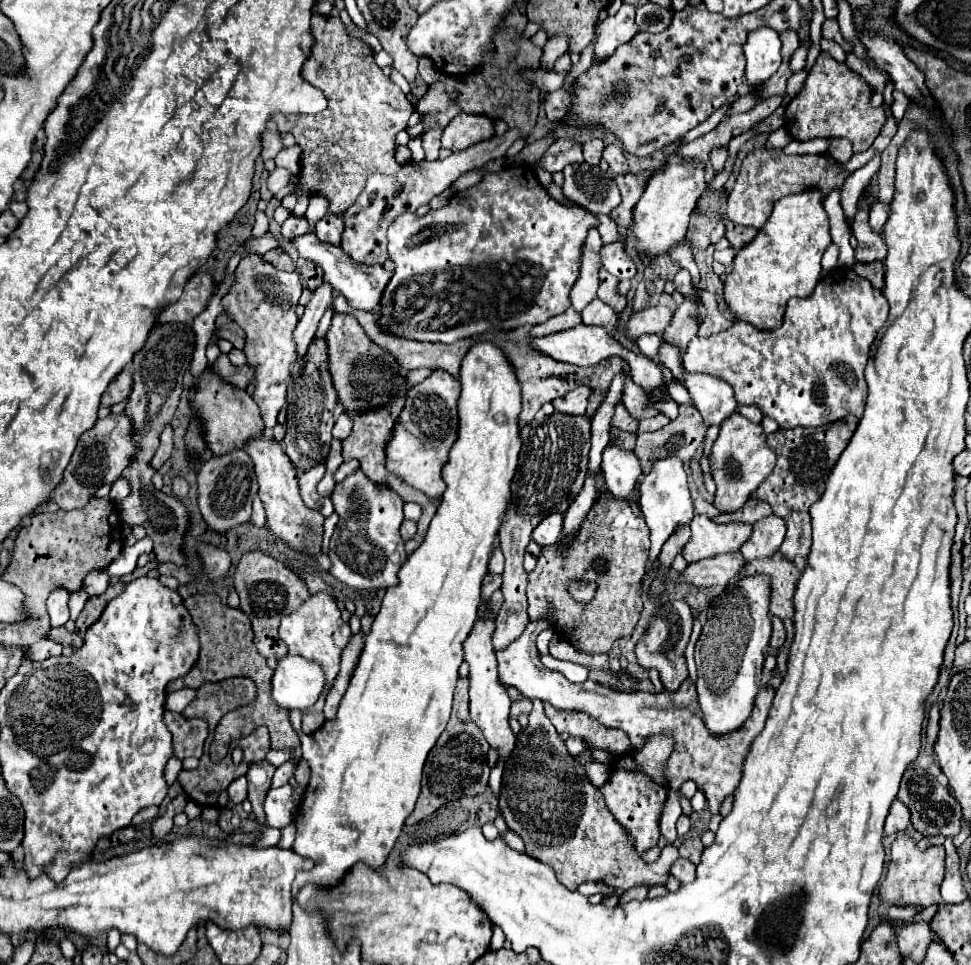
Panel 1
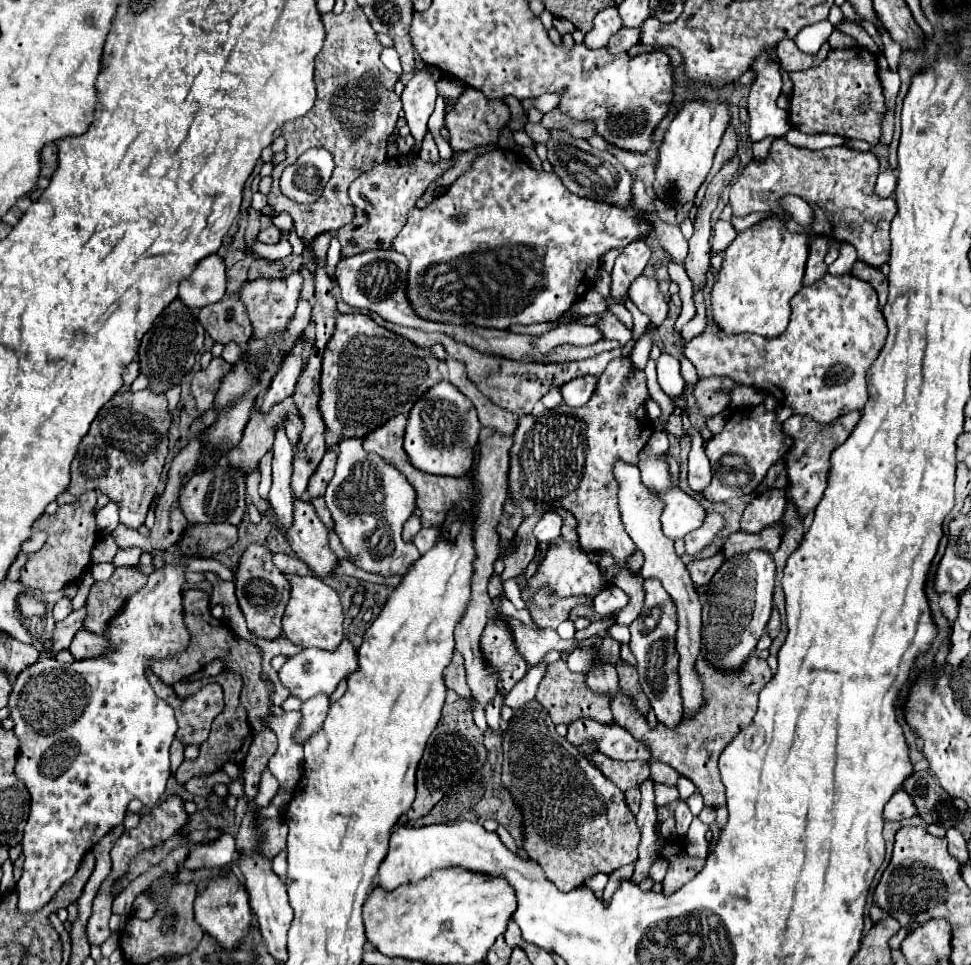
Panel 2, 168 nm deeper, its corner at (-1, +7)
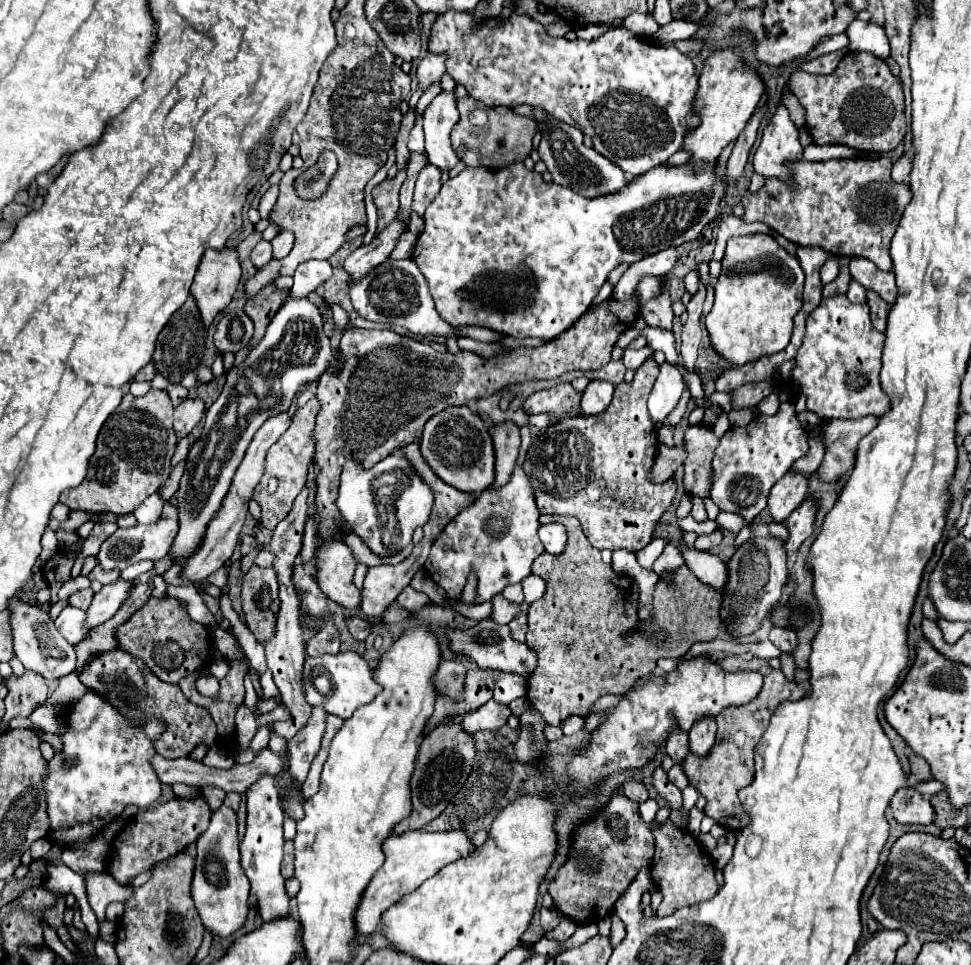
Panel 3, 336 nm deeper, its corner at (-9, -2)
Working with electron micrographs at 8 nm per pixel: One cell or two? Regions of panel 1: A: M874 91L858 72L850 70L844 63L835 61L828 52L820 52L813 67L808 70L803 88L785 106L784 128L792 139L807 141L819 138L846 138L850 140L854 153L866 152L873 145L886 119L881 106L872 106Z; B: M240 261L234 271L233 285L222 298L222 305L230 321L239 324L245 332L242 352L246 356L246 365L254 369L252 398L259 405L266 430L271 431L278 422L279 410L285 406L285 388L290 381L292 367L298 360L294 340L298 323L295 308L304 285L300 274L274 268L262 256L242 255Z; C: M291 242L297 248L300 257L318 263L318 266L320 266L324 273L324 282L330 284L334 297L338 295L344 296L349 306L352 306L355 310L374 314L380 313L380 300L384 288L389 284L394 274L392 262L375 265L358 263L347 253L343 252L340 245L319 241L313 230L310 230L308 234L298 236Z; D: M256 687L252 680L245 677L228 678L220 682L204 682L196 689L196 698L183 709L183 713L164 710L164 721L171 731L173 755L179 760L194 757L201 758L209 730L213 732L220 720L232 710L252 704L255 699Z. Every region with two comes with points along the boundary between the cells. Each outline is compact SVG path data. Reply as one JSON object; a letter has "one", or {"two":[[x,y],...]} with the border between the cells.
{"A":"one","B":"one","C":"one","D":{"two":[[182,713],[186,717],[202,717],[209,729]]}}

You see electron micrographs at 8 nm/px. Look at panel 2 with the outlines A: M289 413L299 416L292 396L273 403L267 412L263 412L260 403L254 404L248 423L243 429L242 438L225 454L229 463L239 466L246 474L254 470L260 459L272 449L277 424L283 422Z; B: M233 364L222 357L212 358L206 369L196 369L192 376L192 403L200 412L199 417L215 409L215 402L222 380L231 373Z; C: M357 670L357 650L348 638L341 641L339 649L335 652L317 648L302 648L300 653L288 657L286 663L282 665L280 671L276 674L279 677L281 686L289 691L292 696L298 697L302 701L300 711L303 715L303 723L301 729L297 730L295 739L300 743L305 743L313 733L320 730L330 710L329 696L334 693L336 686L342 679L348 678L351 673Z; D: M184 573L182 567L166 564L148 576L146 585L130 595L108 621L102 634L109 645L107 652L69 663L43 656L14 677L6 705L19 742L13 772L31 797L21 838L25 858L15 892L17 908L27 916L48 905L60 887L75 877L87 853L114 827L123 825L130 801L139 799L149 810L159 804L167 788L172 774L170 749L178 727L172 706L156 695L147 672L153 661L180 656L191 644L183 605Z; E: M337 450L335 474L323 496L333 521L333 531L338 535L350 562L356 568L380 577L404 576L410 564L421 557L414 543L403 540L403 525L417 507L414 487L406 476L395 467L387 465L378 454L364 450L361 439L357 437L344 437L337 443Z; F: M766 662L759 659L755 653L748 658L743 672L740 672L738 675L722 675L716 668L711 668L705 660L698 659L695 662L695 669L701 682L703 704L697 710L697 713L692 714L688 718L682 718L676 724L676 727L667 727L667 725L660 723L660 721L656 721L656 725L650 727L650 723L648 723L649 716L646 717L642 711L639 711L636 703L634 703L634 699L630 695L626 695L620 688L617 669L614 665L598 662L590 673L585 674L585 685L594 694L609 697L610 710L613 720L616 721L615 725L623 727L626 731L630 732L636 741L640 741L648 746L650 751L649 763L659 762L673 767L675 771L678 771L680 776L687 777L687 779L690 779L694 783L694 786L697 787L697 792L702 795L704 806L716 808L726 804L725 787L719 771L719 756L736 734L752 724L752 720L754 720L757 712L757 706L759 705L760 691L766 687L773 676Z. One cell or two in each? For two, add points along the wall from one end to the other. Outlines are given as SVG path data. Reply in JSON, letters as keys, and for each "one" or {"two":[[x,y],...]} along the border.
{"A":"one","B":"one","C":{"two":[[329,695],[324,693],[316,694],[302,702]]},"D":"one","E":"one","F":"one"}

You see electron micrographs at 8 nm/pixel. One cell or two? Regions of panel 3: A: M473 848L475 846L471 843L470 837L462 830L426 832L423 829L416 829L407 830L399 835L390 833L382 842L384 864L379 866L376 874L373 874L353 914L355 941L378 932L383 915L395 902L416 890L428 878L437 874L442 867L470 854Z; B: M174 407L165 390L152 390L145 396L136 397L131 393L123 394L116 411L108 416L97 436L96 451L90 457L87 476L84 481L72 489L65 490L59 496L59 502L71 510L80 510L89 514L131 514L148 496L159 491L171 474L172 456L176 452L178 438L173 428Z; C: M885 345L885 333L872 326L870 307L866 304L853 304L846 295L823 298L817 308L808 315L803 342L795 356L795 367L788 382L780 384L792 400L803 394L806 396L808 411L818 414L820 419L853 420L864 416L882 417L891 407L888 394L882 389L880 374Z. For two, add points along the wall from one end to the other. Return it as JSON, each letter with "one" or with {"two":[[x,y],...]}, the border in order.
{"A":"one","B":"one","C":"one"}

